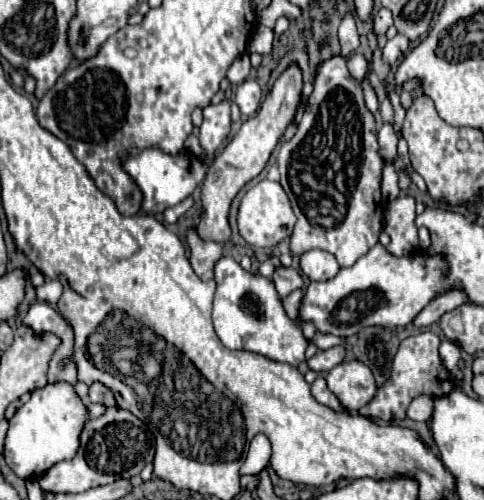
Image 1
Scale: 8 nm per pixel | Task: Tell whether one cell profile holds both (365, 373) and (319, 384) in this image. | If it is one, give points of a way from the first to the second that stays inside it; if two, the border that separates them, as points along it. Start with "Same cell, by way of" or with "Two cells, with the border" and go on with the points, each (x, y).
Two cells, with the border (324, 374), (330, 392), (333, 392), (340, 401), (340, 404), (349, 411)

